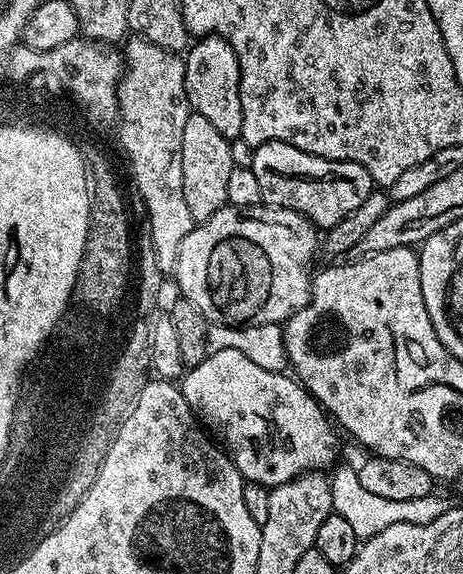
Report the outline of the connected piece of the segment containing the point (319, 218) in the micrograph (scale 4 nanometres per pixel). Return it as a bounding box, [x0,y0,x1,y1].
[250,142,376,232]

